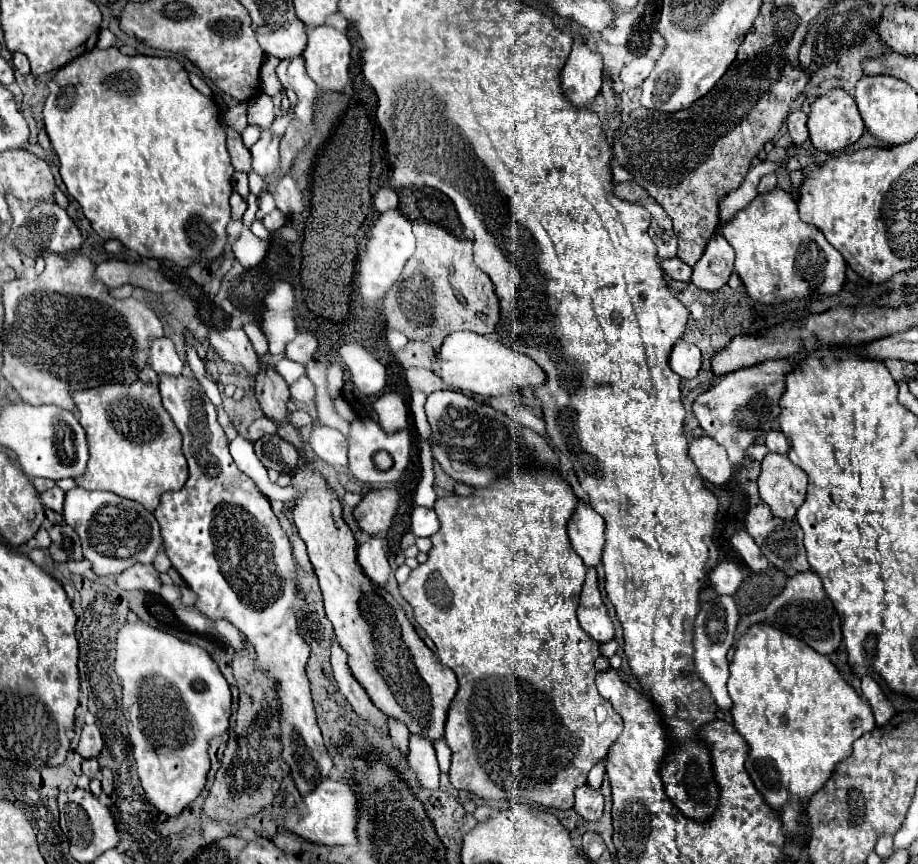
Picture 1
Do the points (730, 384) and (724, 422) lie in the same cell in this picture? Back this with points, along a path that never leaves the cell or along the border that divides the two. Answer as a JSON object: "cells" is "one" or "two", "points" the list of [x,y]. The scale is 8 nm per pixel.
{"cells":"one","points":[[726,395]]}

